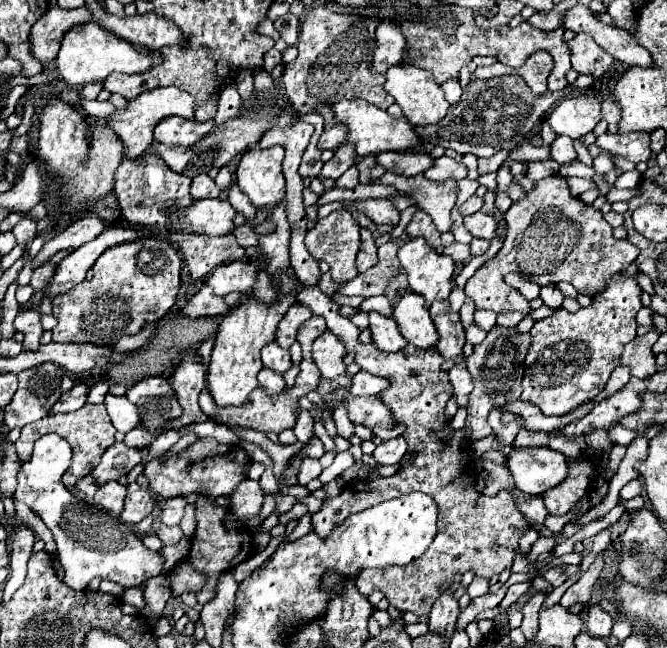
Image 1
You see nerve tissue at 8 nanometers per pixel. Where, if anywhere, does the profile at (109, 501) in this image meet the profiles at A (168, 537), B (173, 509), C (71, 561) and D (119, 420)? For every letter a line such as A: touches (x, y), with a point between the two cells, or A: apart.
A: apart
B: apart
C: touches (102, 509)
D: apart

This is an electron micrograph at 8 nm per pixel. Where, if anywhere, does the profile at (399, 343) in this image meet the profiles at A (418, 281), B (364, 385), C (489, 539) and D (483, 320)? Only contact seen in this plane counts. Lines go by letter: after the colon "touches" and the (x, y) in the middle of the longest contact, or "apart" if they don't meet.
A: apart
B: apart
C: touches (388, 352)
D: apart

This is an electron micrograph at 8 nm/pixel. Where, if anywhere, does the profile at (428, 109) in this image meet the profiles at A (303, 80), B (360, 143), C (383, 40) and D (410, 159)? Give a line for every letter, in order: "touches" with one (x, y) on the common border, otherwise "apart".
A: touches (386, 90)
B: touches (408, 120)
C: touches (392, 66)
D: apart

